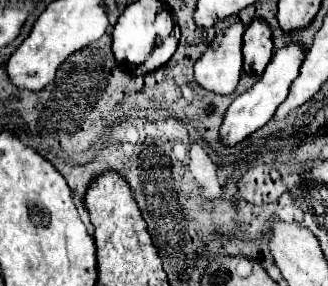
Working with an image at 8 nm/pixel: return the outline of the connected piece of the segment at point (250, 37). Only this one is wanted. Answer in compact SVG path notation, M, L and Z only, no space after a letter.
M255 18L243 34L243 70L247 74L261 76L273 54L271 26Z

